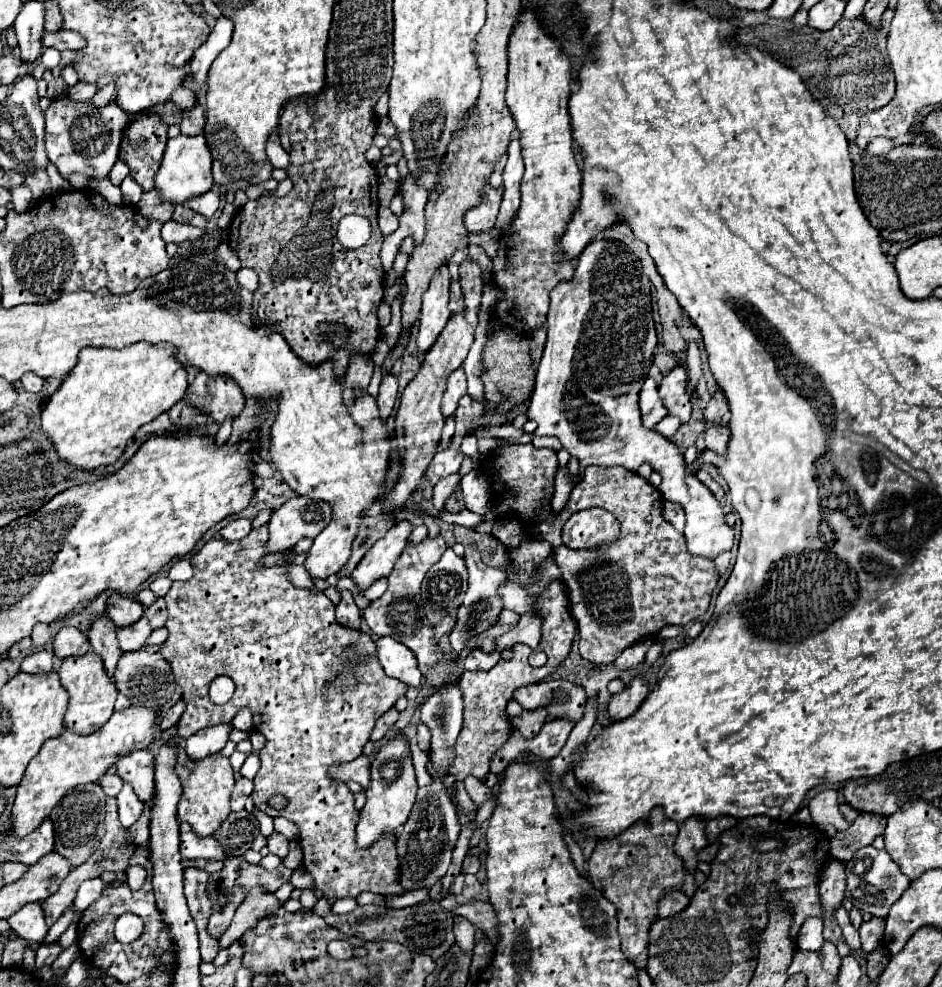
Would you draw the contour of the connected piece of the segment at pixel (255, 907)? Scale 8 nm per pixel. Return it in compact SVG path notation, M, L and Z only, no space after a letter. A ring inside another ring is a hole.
M255 886L249 890L247 898L243 900L243 904L237 908L229 928L225 930L225 934L219 938L221 948L229 948L239 936L243 936L249 928L255 926L255 922L263 916L263 914L271 914L277 912L283 904L275 898L273 892L265 890L263 886Z

